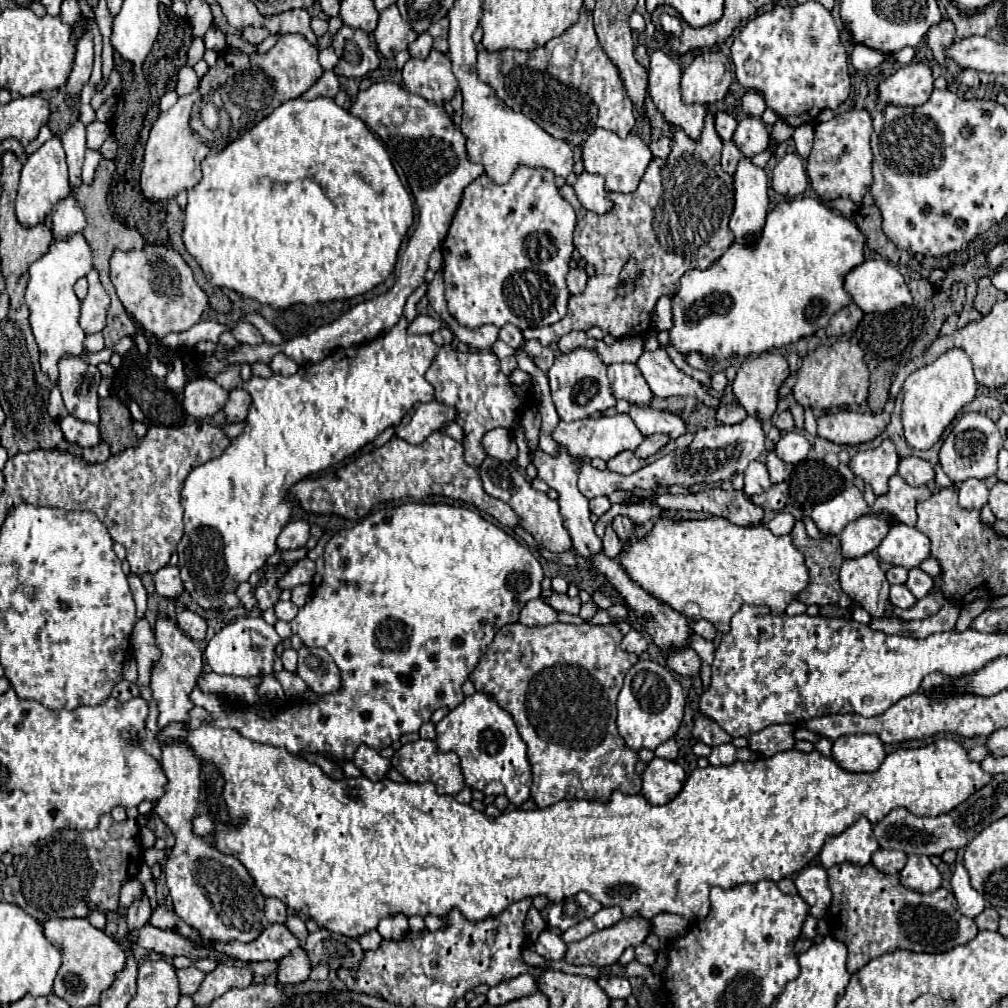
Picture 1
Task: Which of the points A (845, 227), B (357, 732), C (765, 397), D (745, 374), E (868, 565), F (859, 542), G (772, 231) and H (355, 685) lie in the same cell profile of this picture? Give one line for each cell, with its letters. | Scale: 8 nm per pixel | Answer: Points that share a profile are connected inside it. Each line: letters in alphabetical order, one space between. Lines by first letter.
A G
B H
C D
E
F

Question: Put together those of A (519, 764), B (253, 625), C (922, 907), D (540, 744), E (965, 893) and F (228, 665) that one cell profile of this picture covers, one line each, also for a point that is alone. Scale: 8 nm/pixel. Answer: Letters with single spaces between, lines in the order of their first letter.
A
B F
C
D
E

